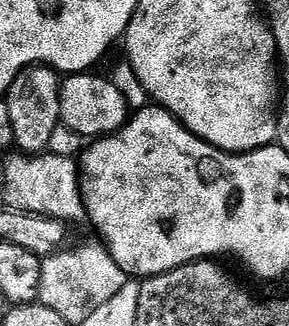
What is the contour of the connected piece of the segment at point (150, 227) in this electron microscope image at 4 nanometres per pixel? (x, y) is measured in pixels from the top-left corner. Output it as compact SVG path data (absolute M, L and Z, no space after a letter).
M155 103L131 114L124 128L93 140L79 158L87 220L100 232L99 240L129 278L147 279L205 259L233 253L260 281L273 278L271 148L249 153L224 153L195 137L168 110Z

